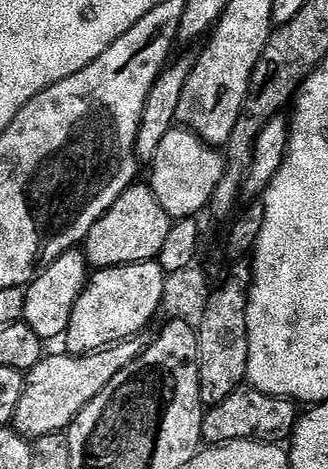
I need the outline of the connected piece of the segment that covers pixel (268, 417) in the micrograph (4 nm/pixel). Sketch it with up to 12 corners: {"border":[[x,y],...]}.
{"border":[[253,387],[205,410],[202,439],[282,443],[295,402]]}

